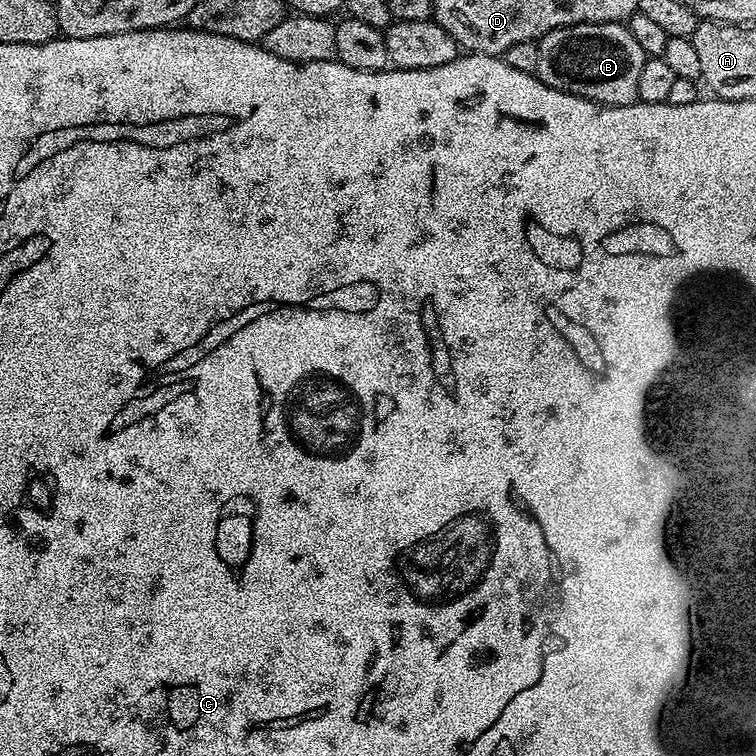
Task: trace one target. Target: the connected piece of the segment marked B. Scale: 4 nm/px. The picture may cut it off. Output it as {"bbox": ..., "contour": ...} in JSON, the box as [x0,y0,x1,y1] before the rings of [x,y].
{"bbox":[538,23,646,104],"contour":[[[627,23],[571,24],[550,30],[538,41],[538,70],[542,83],[575,96],[585,96],[597,104],[637,103],[638,77],[646,59]]]}

